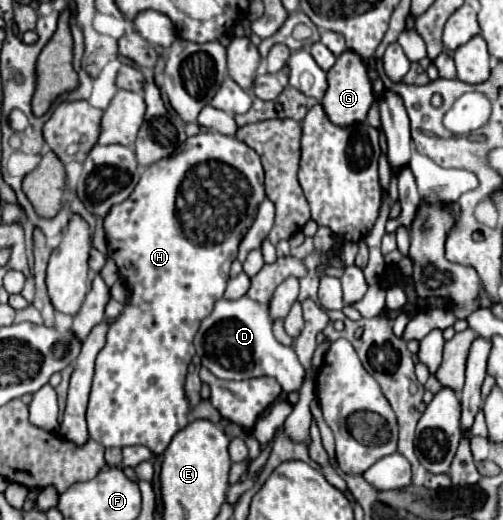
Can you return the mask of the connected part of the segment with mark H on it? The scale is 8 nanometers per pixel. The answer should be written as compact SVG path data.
M200 131L198 135L188 137L182 143L182 147L178 147L178 151L174 151L174 155L168 155L166 159L160 159L158 163L152 163L150 167L146 167L144 173L142 173L142 179L136 185L136 189L132 191L130 199L126 199L126 203L120 203L118 207L110 209L110 215L106 215L106 219L104 219L108 255L118 265L120 277L130 285L130 299L128 299L124 311L120 313L120 317L110 325L106 345L96 357L96 375L94 375L94 381L92 381L92 393L90 393L90 403L88 403L88 411L86 411L90 439L102 443L104 447L144 445L150 451L154 451L156 455L162 455L166 451L166 447L170 445L172 437L188 425L190 405L188 405L188 399L184 395L184 379L186 379L186 369L188 369L188 365L194 357L192 339L194 339L194 335L200 327L200 321L206 315L210 315L210 311L214 309L216 299L220 299L224 295L230 265L238 255L238 245L240 245L242 237L246 235L246 227L252 223L254 213L256 213L258 205L264 201L264 197L266 197L266 193L264 193L264 171L262 171L262 163L260 163L258 153L252 147L248 147L246 143L238 141L236 137L226 137L226 135L216 133L216 131Z

